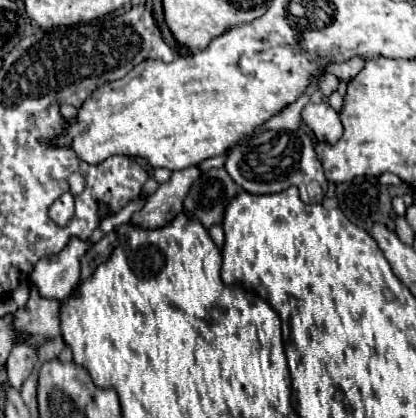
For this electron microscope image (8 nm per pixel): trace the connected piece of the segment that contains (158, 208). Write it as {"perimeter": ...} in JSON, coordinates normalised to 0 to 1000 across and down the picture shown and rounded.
{"perimeter":[[[450,400],[421,409],[401,438],[387,438],[382,452],[368,467],[358,467],[349,495],[315,519],[315,533],[373,548],[411,529],[430,505],[440,505],[440,481],[464,433],[474,433],[478,423],[483,423],[478,400]]]}

